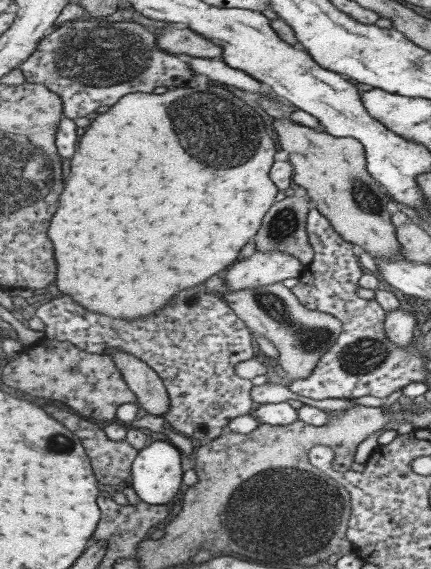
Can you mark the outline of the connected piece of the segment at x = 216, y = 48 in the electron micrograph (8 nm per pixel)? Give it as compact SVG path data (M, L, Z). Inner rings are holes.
M168 25L159 32L159 45L163 50L180 57L222 57L222 45L217 45L190 27Z

